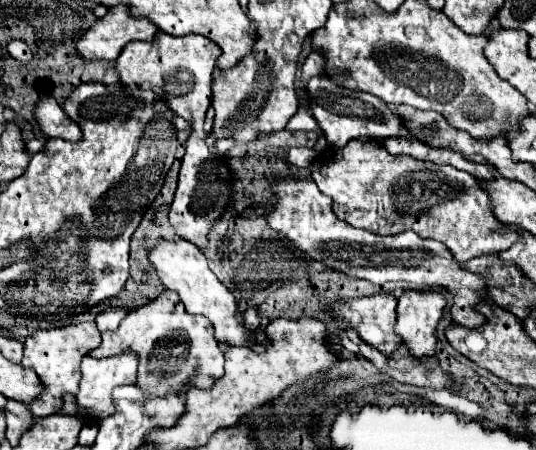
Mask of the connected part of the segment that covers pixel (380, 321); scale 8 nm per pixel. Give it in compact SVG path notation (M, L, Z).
M376 293L370 297L360 297L360 299L352 299L352 301L338 301L332 305L332 311L336 315L342 315L342 321L338 321L338 327L344 329L344 325L352 325L360 339L366 341L368 345L376 347L378 351L382 351L386 357L390 357L400 345L404 345L404 341L396 335L394 327L396 327L396 297L388 295L388 293Z

